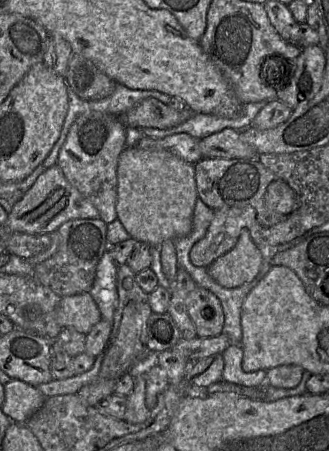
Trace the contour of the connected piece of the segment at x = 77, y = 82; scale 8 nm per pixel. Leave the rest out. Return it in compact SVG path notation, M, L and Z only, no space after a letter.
M72 51L65 75L68 87L81 99L95 101L110 96L117 83L84 56Z

